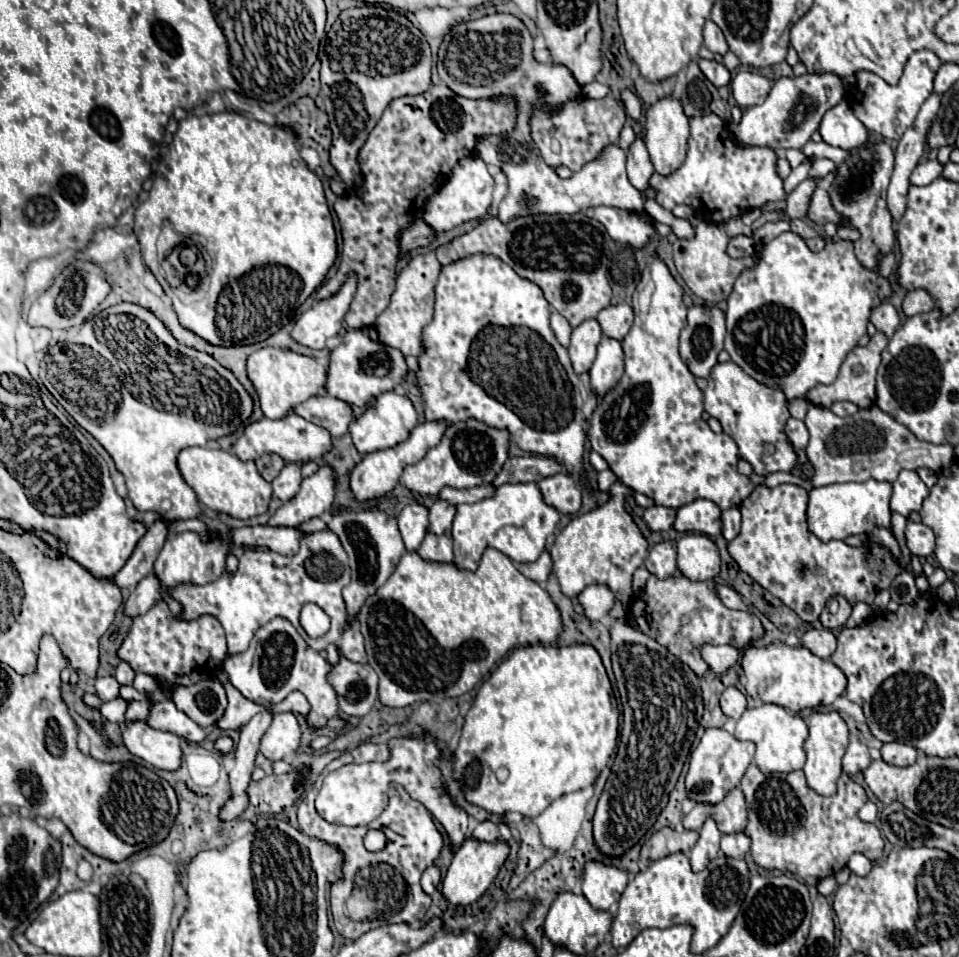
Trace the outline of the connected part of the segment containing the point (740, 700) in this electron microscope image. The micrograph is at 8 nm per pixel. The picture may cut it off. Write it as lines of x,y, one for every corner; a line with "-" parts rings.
728,687
720,697
720,707
726,717
740,719
746,709
746,697
736,687

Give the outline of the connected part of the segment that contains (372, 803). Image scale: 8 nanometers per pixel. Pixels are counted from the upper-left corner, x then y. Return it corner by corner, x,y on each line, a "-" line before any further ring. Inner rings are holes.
432,735
424,737
398,737
388,743
390,747
390,759
384,763
360,763
356,767
340,767
338,771
332,771
316,797
316,809
318,813
338,825
368,825
372,819
376,819
384,807
388,805
388,788
392,782
400,783
406,787
412,799
420,801
448,831
448,837
452,843
462,845
468,833
468,813
458,807
450,793
444,791
442,783
442,771
436,765
436,759
440,759
440,747
434,741

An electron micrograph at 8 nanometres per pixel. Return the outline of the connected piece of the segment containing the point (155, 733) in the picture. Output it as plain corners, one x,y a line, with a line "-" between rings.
130,721
122,731
122,739
132,755
156,769
174,771
180,767
180,739
170,731
152,729
146,721

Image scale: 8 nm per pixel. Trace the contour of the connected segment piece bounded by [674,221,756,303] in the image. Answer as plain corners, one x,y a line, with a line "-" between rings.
700,221
694,227
694,237
692,239
678,239
674,243
674,263
678,273
682,275
684,283
690,287
690,291
704,299
706,303
718,303
726,299
732,291
732,285
736,277
754,265
754,257
746,259
730,259
726,255
726,245
728,245
728,235
720,223
712,221

